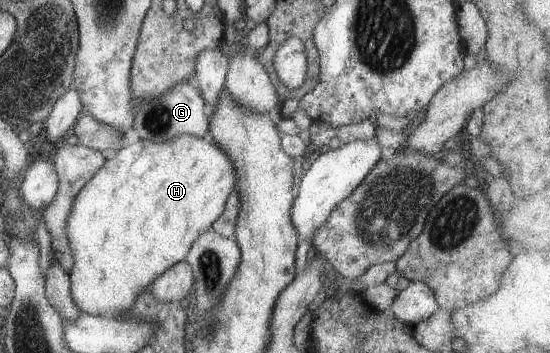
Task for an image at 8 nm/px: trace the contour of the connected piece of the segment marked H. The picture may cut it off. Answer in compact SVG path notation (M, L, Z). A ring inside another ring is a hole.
M178 134L167 142L155 144L144 140L123 147L108 156L105 162L92 174L92 177L82 186L82 189L74 196L68 216L65 220L64 233L67 237L68 247L73 259L72 266L67 273L69 279L69 290L74 305L80 312L86 312L91 316L101 318L118 318L132 307L136 296L144 289L150 287L151 283L171 265L184 259L190 245L200 233L210 229L212 222L223 212L228 193L235 191L235 173L232 162L214 141L209 143L205 137L197 138L188 134Z

